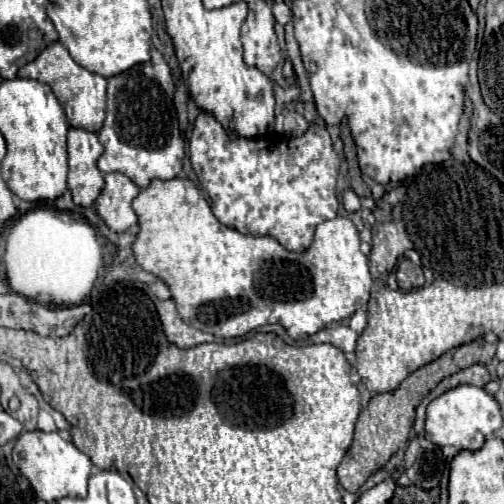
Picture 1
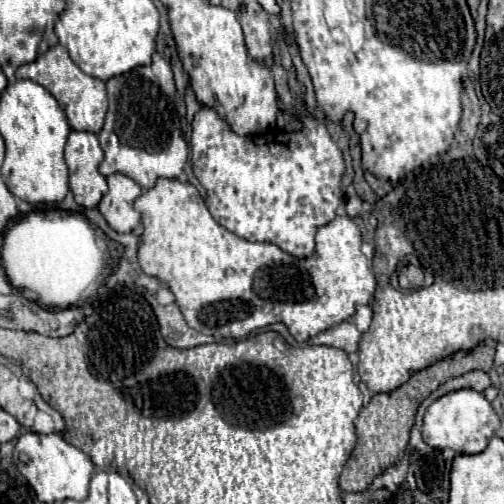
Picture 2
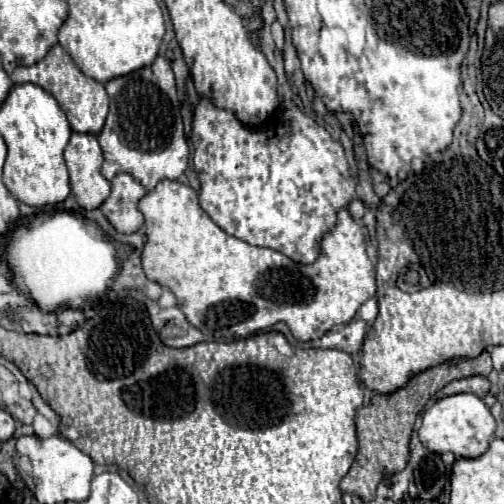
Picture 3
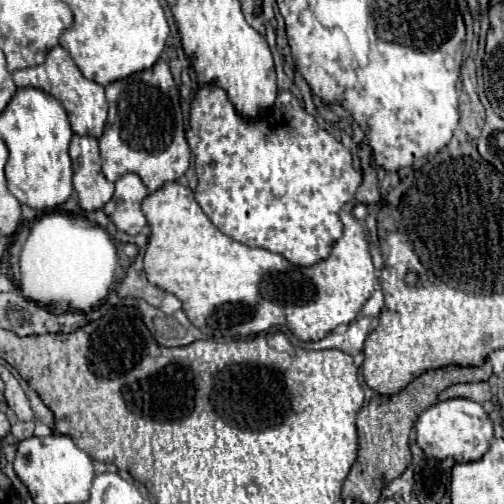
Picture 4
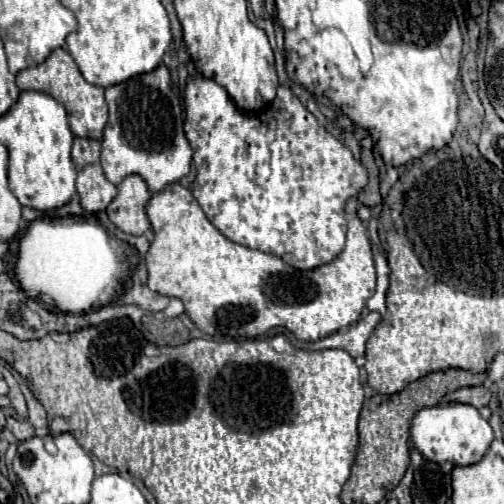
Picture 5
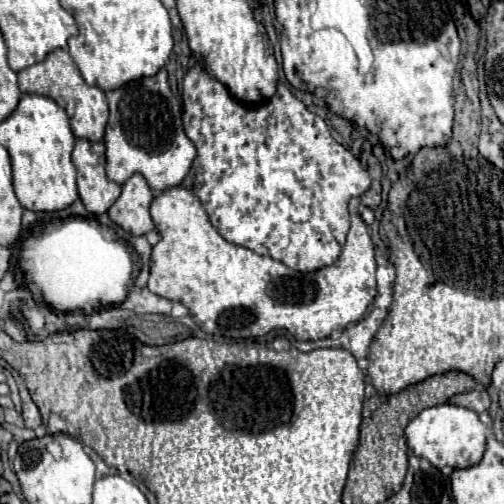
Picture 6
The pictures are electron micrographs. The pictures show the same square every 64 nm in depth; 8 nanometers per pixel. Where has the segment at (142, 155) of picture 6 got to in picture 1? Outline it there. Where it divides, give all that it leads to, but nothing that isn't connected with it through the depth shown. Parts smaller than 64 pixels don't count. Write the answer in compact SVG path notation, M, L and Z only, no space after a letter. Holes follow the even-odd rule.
M152 50L148 64L108 78L108 112L98 132L100 144L104 146L104 154L98 160L100 172L122 172L132 178L138 188L148 188L154 178L172 180L180 174L186 152L172 108L172 96L174 80L170 66L158 50Z

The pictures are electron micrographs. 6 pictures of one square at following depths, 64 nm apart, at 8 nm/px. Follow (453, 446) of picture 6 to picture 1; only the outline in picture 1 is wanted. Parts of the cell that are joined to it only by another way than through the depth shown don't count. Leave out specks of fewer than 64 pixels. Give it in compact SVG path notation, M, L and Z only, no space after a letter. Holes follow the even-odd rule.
M462 384L444 392L442 396L438 396L428 404L424 436L436 446L454 446L458 450L474 452L480 450L486 438L490 438L494 430L498 430L500 426L502 426L502 414L494 396L490 396L484 388Z

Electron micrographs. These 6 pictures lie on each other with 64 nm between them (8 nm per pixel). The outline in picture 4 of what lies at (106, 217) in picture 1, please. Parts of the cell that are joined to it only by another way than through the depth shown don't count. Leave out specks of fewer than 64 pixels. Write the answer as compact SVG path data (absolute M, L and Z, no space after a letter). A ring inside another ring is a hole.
M124 174L116 182L116 192L104 206L104 212L124 234L140 234L146 226L146 218L140 210L140 204L146 196L148 190L142 180L136 174Z

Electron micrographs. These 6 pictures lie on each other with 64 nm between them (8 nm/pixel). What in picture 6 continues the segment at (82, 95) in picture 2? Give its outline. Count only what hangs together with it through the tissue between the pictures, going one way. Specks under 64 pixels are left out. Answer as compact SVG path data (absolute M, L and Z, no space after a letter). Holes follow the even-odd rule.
M66 50L50 52L46 56L46 60L20 70L18 72L18 84L20 84L20 90L24 94L48 96L56 104L63 107L68 112L70 126L72 126L72 132L76 134L76 138L86 138L86 140L92 140L92 142L100 142L104 138L104 128L106 128L108 122L106 94L100 88L88 86L84 82L84 78L80 76L78 68L74 66L74 62L72 62L72 58Z

